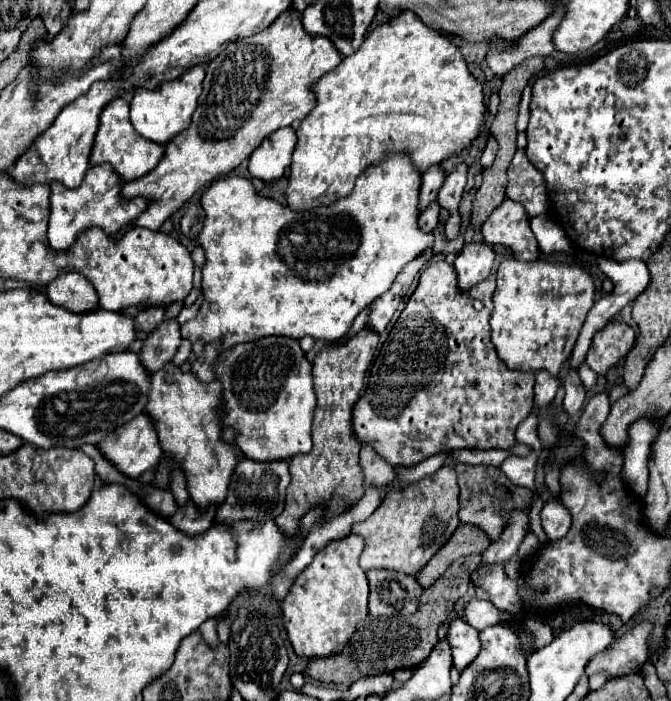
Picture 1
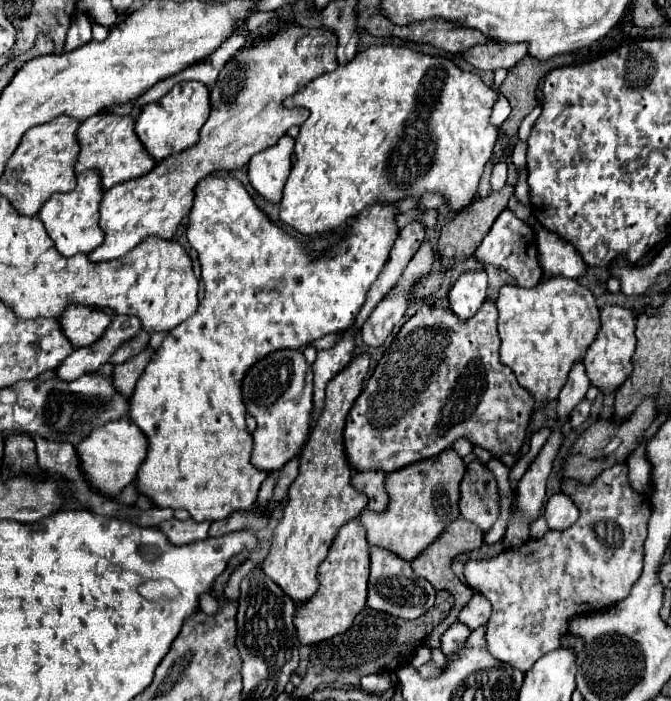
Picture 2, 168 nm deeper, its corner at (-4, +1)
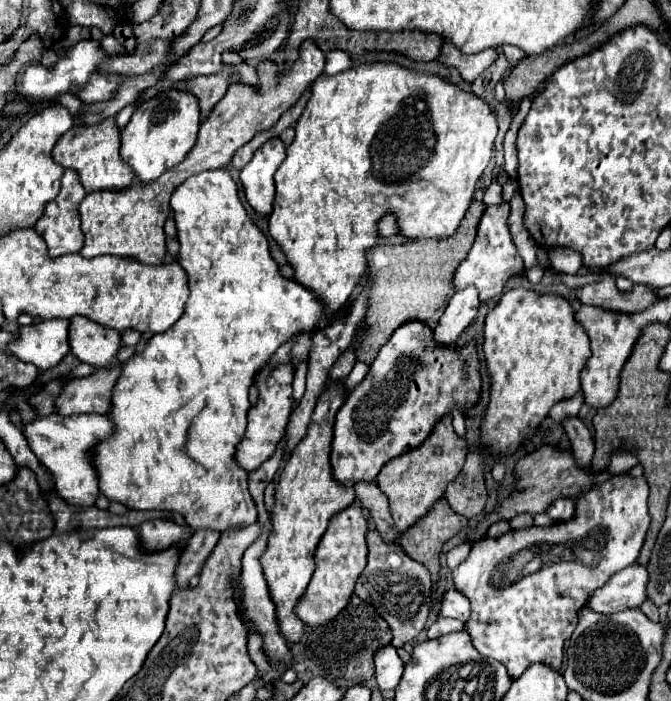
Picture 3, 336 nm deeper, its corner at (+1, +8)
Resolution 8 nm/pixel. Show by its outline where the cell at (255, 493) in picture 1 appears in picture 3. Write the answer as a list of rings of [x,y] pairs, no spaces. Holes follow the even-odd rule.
[[[209,530],[193,532],[193,536],[189,538],[185,552],[181,554],[179,564],[177,564],[177,572],[175,572],[177,588],[187,588],[191,576],[201,572],[205,560],[213,552],[217,540],[219,540],[219,532],[209,532]]]

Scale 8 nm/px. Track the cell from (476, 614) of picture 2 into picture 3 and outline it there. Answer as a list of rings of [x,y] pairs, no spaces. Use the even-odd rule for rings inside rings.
[[[447,590],[443,594],[439,614],[445,618],[457,618],[461,622],[467,622],[469,620],[469,600],[457,590]]]

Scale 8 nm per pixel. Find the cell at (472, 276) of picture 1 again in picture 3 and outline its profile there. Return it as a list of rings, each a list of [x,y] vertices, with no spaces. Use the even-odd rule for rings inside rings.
[[[469,286],[461,292],[455,292],[449,298],[449,304],[433,332],[435,344],[437,346],[455,346],[457,340],[461,338],[463,330],[477,316],[477,308],[479,308],[479,298],[477,298],[477,290],[473,290],[473,286]]]

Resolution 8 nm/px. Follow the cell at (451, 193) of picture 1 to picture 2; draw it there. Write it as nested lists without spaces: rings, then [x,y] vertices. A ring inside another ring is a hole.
[[[424,193],[418,201],[418,205],[424,205],[428,209],[438,209],[442,205],[446,205],[446,199],[440,193]]]

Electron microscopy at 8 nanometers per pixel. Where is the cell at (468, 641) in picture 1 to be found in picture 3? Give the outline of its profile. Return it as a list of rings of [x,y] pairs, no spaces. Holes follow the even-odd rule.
[[[439,616],[439,618],[429,626],[427,638],[439,638],[439,636],[445,636],[445,634],[451,634],[451,632],[459,632],[459,630],[463,630],[463,622],[461,622],[461,620]]]

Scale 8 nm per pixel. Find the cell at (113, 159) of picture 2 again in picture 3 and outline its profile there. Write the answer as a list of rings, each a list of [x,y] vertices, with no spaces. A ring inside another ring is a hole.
[[[107,118],[97,126],[69,130],[65,136],[61,136],[53,146],[53,160],[63,168],[75,170],[87,192],[125,190],[133,182],[133,172],[129,170],[129,166],[121,162],[117,146],[119,146],[119,128],[115,126],[115,118]]]

